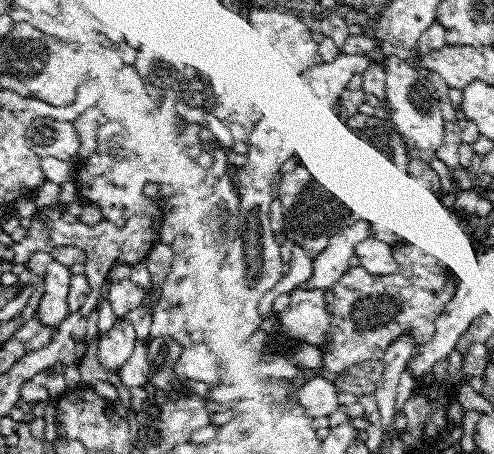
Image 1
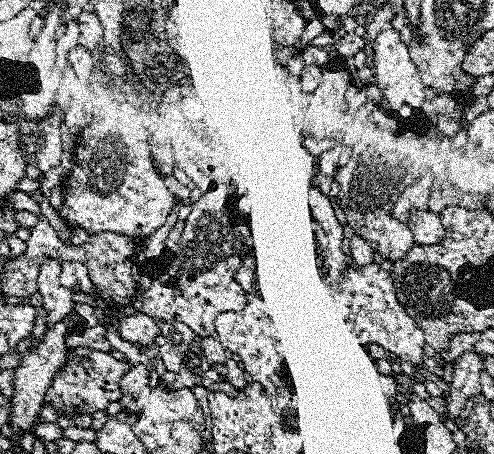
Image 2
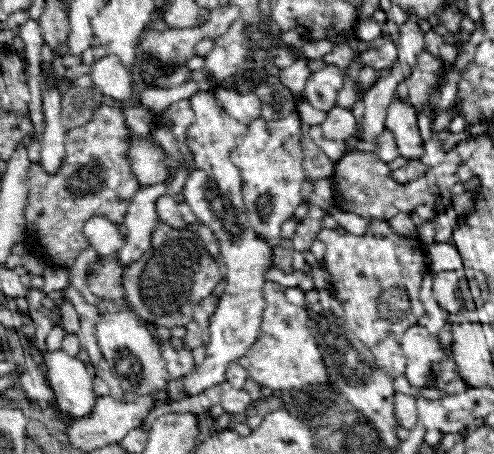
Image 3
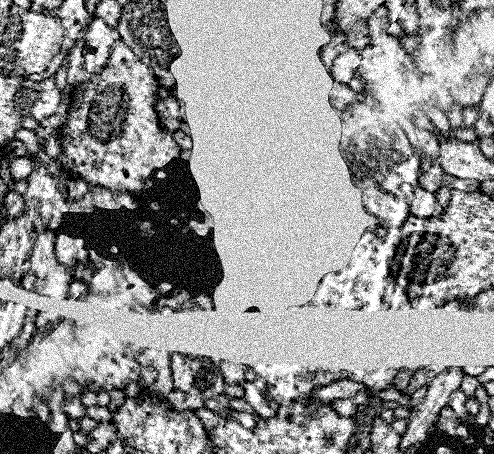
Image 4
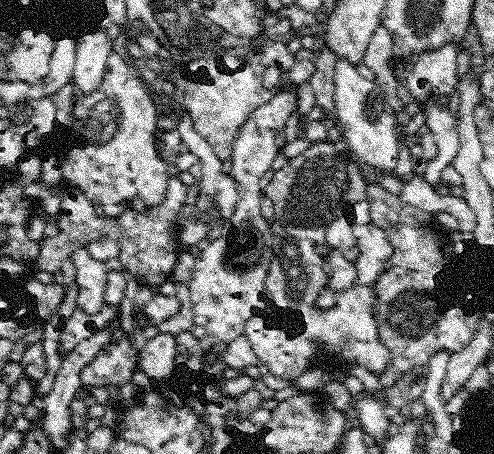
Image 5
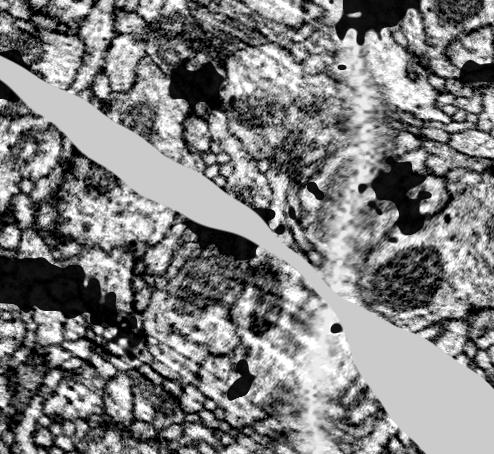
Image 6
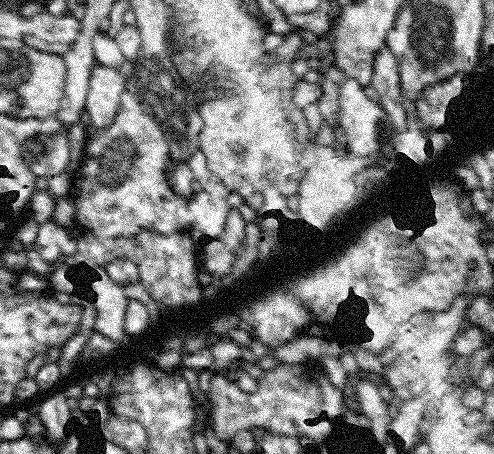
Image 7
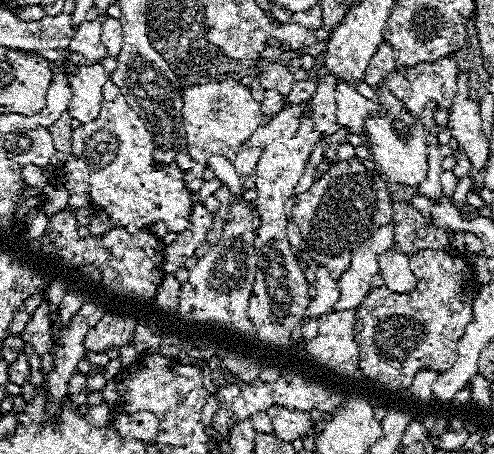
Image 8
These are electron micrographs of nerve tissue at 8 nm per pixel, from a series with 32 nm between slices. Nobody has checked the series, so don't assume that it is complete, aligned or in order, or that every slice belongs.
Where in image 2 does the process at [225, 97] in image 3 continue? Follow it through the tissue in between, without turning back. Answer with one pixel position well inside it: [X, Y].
[214, 352]

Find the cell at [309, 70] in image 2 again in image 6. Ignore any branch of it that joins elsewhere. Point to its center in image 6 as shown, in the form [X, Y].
[314, 64]

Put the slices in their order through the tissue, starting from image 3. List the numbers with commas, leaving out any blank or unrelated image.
3, 1, 8, 5, 7, 6, 4, 2

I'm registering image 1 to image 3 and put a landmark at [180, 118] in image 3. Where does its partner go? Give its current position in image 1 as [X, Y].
[252, 346]

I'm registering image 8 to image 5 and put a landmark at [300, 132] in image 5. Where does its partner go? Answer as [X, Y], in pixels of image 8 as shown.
[329, 150]

